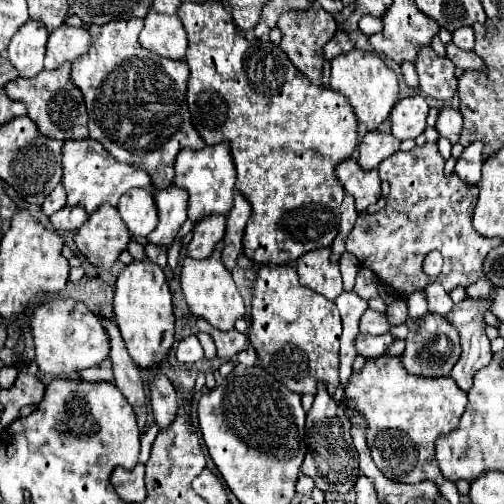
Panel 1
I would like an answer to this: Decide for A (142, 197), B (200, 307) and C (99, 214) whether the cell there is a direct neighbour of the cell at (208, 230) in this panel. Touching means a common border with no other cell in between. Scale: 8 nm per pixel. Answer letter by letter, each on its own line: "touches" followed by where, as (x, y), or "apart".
A: apart
B: touches (207, 256)
C: apart

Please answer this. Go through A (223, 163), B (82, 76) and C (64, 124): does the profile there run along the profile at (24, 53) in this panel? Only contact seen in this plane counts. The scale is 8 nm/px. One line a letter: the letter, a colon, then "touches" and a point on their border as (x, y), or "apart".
A: apart
B: apart
C: touches (31, 77)

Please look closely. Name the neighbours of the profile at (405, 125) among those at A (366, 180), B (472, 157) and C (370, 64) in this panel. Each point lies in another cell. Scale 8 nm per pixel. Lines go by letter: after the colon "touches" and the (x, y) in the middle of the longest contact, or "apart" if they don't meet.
A: apart
B: apart
C: touches (391, 108)

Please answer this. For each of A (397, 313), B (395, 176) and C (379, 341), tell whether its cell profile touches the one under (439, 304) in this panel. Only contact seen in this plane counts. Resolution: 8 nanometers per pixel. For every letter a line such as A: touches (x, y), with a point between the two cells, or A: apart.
A: apart
B: touches (438, 283)
C: apart

